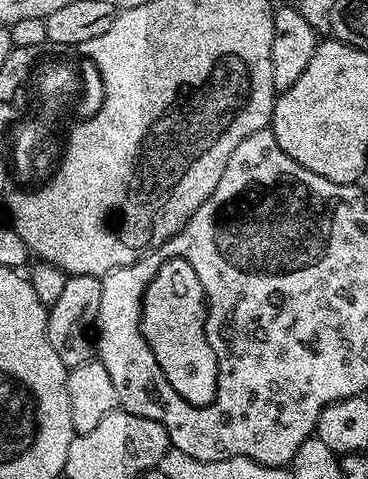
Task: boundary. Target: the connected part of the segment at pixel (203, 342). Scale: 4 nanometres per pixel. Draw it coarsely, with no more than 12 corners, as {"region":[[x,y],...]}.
{"region":[[169,259],[141,299],[141,332],[191,405],[217,395],[199,273]]}

